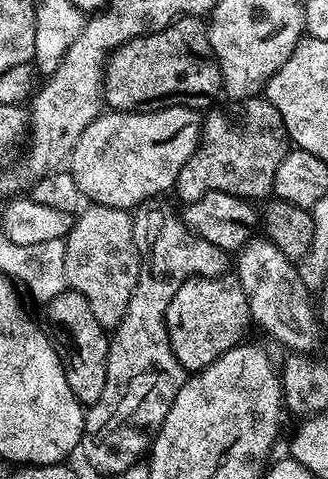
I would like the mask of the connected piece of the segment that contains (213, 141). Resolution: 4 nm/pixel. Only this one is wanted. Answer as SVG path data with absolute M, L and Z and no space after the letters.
M265 97L235 101L230 106L228 111L215 111L206 116L199 147L181 169L173 188L174 194L179 194L180 204L193 203L210 191L229 193L248 201L263 199L274 192L277 169L289 150L281 113Z

